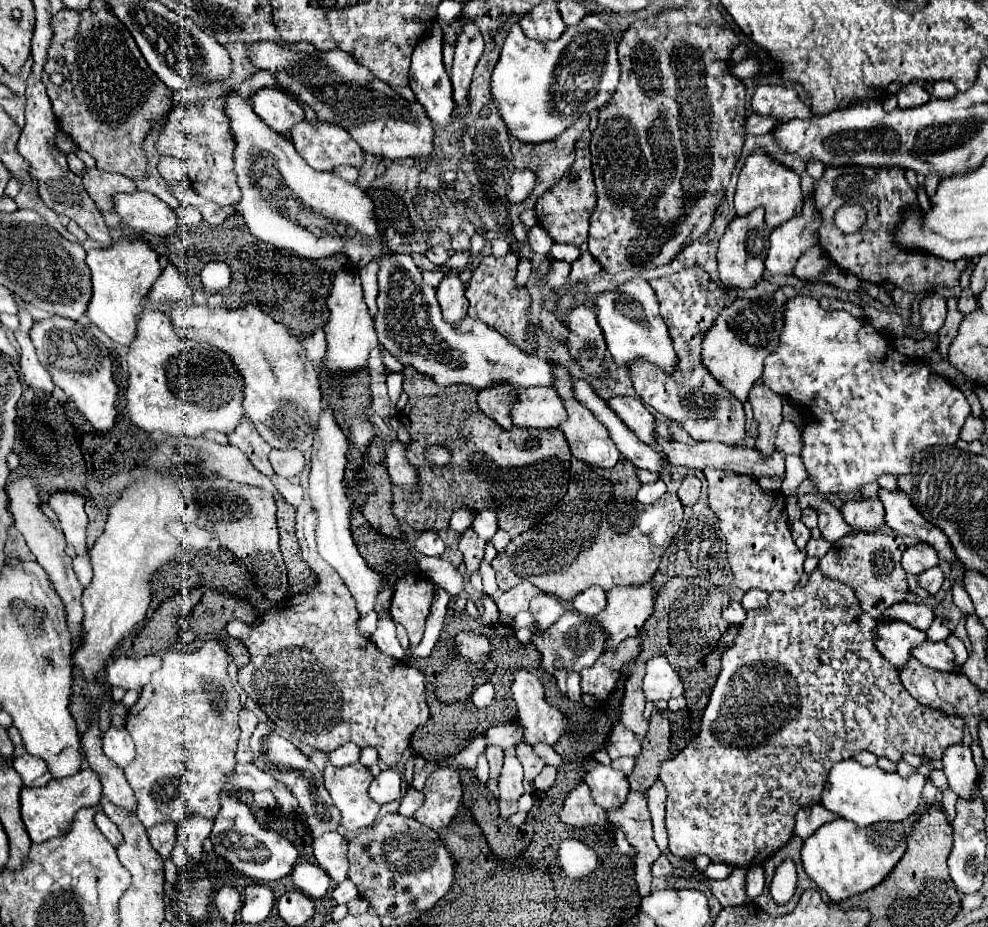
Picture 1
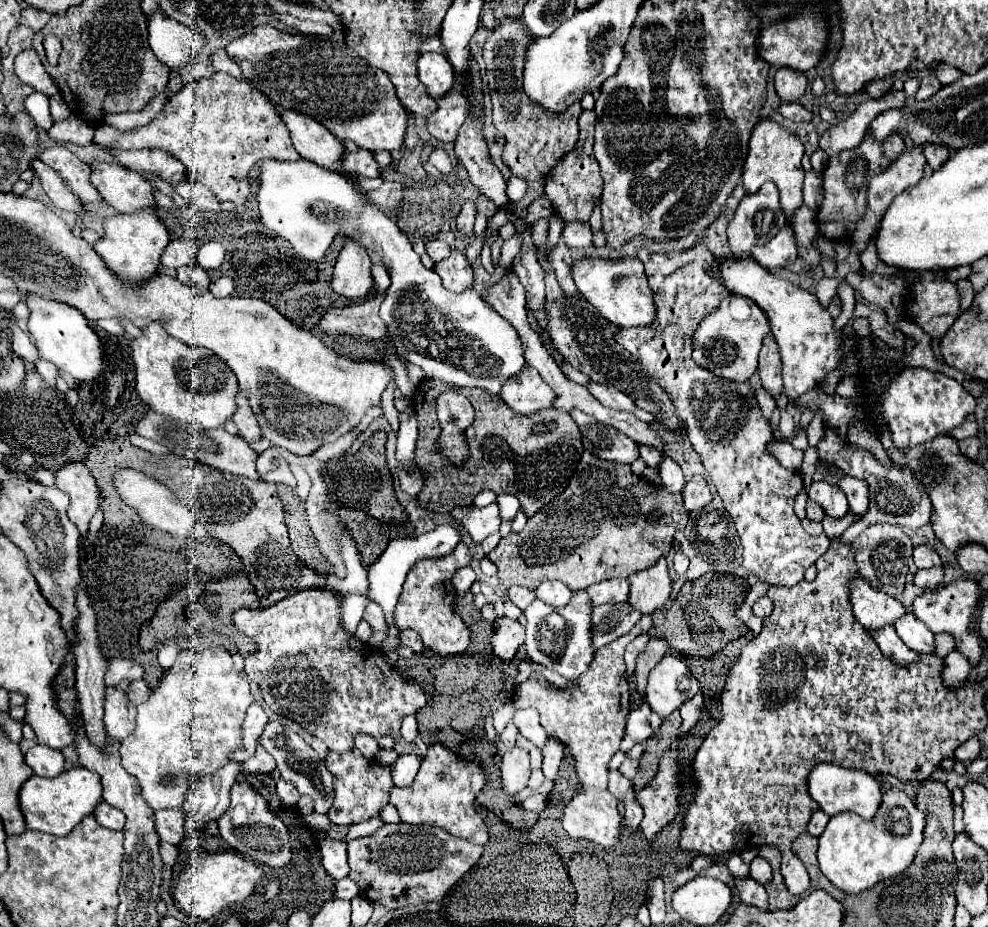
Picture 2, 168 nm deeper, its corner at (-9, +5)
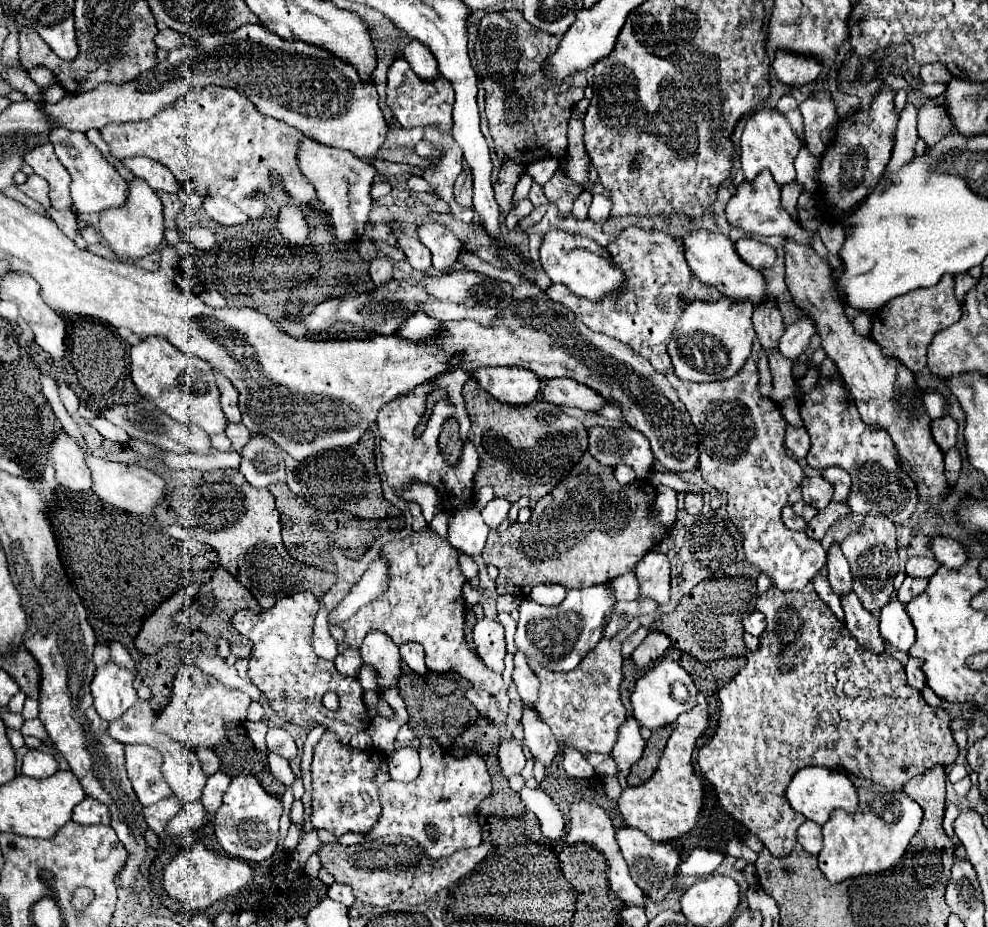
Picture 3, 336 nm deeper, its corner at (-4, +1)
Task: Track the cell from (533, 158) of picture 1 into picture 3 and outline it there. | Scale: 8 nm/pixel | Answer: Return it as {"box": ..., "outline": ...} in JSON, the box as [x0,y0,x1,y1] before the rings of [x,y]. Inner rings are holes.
{"box":[475,9,587,167],"outline":[[[517,9],[487,11],[487,15],[481,19],[475,41],[475,59],[485,87],[489,131],[495,139],[495,151],[501,163],[513,161],[527,167],[545,157],[565,155],[567,121],[575,103],[585,97],[587,79],[583,73],[577,73],[577,77],[569,77],[565,85],[549,85],[549,81],[545,81],[541,61],[553,53],[553,49],[557,49],[557,41],[561,41],[561,37],[533,29],[533,25],[529,25]],[[519,141],[525,141],[527,145],[525,157],[521,157],[523,153],[515,147]]]}

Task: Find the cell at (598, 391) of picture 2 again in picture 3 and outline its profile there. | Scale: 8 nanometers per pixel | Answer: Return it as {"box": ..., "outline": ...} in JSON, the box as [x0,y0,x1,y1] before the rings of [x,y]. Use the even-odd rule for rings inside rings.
{"box":[541,379,607,411],"outline":[[[549,379],[541,385],[541,397],[559,407],[577,407],[583,411],[599,411],[607,405],[605,397],[573,379]]]}

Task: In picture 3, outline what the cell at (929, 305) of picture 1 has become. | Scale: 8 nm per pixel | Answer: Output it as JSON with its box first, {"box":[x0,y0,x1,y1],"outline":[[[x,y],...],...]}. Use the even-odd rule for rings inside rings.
{"box":[871,277,961,371],"outline":[[[943,277],[937,285],[915,289],[907,295],[891,299],[885,309],[873,315],[871,337],[881,345],[883,353],[889,353],[911,371],[921,371],[927,365],[927,347],[935,333],[947,329],[961,317],[961,305],[953,295],[953,277]]]}

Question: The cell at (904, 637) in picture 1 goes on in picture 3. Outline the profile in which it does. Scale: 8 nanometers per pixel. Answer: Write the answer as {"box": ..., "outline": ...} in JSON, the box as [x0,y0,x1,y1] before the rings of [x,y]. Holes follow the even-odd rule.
{"box":[827,545,853,597],"outline":[[[833,545],[827,553],[827,567],[829,567],[829,583],[833,587],[833,591],[843,597],[849,595],[853,591],[853,577],[851,577],[851,569],[849,563],[845,561],[839,545]]]}

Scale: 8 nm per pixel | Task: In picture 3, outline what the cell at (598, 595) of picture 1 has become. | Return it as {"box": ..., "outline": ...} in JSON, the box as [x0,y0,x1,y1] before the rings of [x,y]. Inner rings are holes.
{"box":[609,573,639,601],"outline":[[[627,573],[609,581],[609,589],[613,589],[615,601],[633,601],[639,597],[639,585],[633,573]]]}

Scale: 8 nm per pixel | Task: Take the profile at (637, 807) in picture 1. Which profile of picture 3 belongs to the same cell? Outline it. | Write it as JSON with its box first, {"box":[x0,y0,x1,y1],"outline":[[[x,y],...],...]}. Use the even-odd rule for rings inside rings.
{"box":[619,695,709,841],"outline":[[[703,695],[697,697],[697,705],[677,717],[677,727],[671,733],[667,747],[661,755],[657,771],[651,775],[651,779],[639,787],[631,787],[619,797],[619,811],[627,825],[641,829],[647,833],[653,841],[669,841],[677,839],[679,835],[685,835],[697,825],[697,817],[703,805],[703,789],[701,781],[693,771],[691,755],[695,749],[695,741],[709,725],[709,713],[707,713],[707,701]]]}

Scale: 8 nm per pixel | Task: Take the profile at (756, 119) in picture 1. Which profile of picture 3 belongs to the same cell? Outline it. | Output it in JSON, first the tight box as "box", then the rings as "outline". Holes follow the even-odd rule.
{"box":[799,99,837,157],"outline":[[[807,99],[799,105],[799,111],[805,121],[805,147],[813,157],[821,157],[825,153],[825,145],[821,143],[819,135],[825,127],[833,125],[837,121],[835,105],[833,101],[817,101],[817,99]]]}

